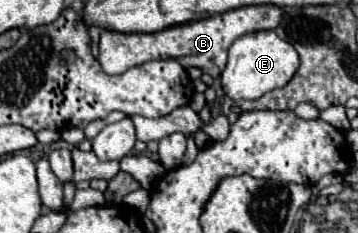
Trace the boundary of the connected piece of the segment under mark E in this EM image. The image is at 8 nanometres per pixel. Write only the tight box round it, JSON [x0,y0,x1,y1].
[222,30,300,102]

